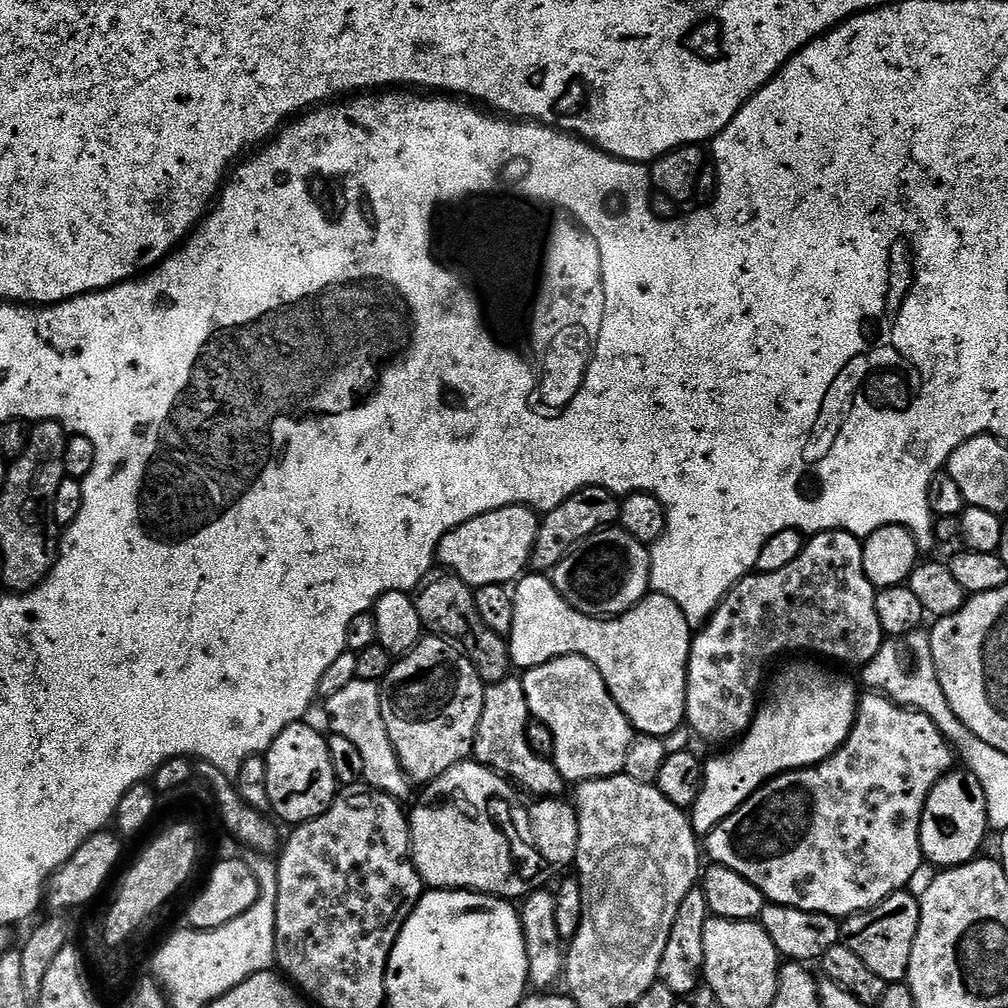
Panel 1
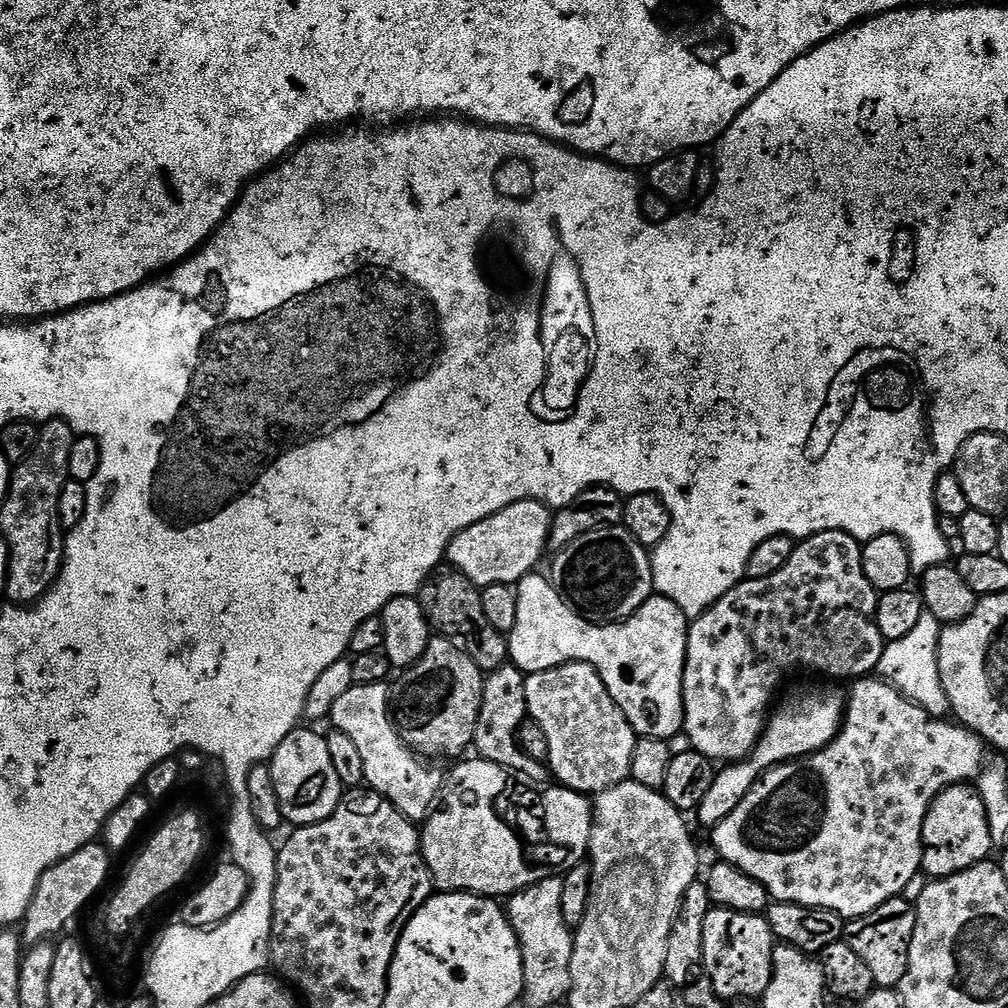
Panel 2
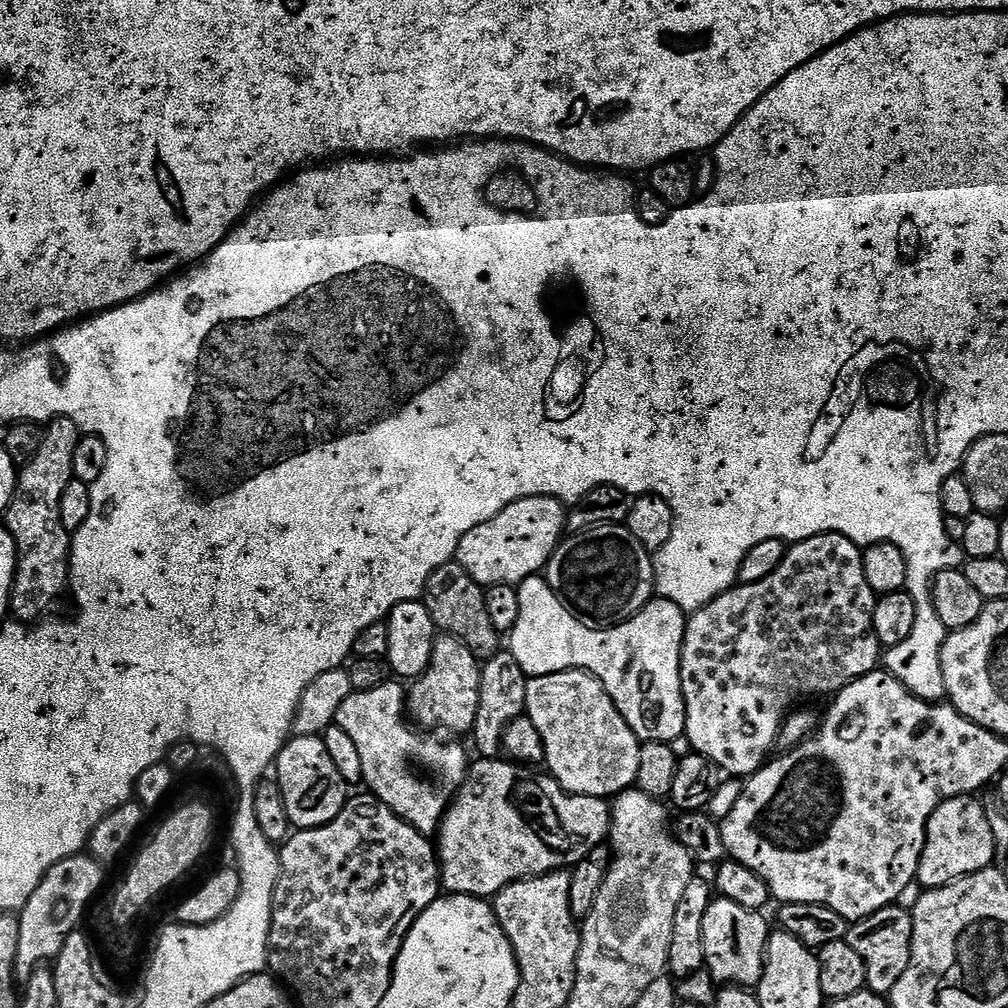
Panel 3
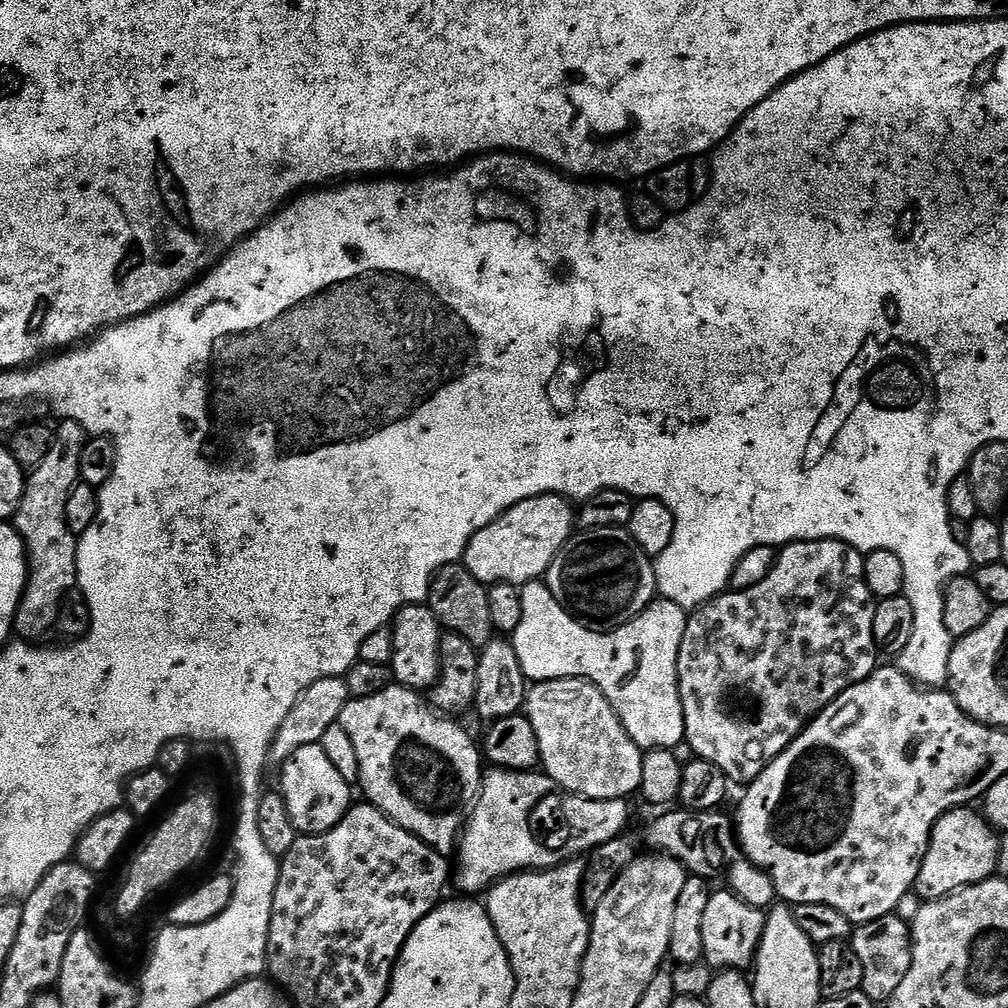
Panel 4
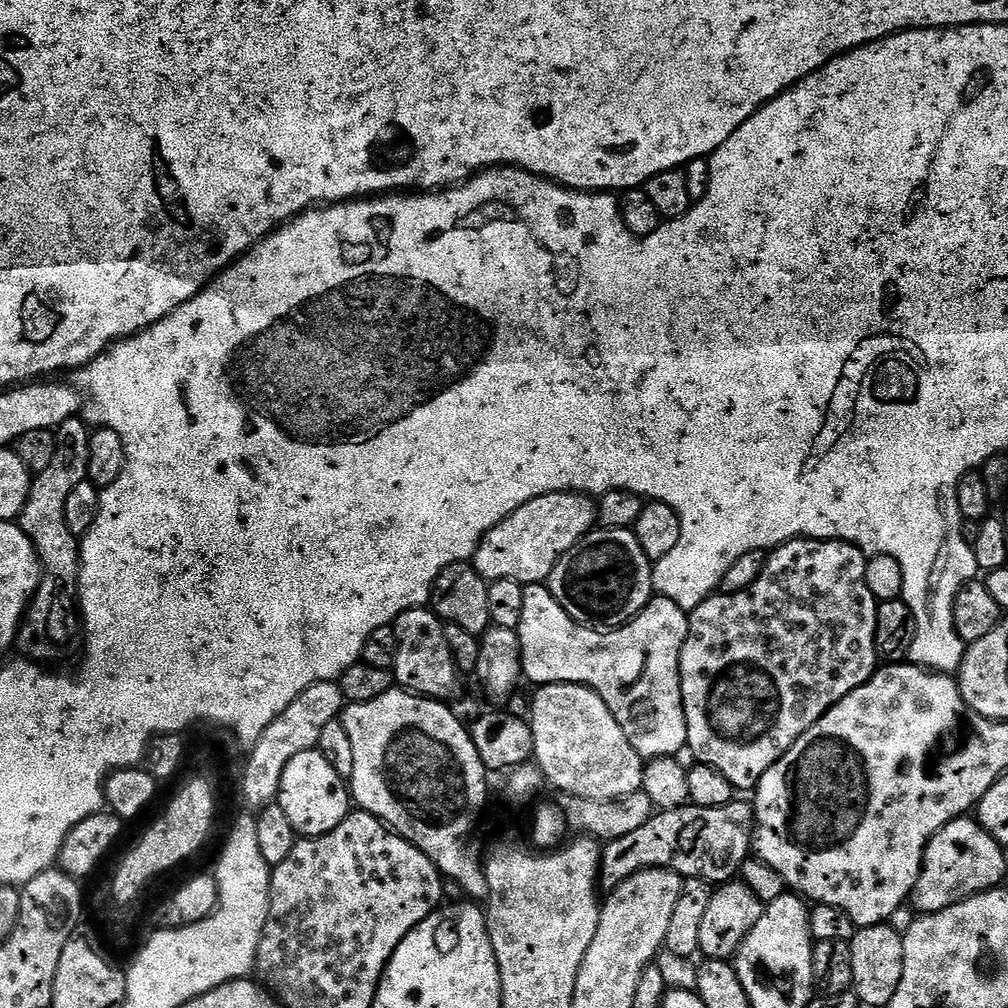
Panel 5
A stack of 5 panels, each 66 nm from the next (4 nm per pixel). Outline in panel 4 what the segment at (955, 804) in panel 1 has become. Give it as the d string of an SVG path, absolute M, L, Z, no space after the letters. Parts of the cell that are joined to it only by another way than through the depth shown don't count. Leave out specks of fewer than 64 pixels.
M965 806L950 810L932 831L922 866L918 870L914 891L922 901L941 900L971 884L980 884L997 875L1000 858L1000 836L975 807Z

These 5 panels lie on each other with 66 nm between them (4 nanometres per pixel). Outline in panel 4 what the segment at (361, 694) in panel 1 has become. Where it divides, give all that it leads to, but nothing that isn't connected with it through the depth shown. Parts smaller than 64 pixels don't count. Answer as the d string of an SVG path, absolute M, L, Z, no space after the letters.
M393 686L382 690L382 694L370 694L370 698L349 699L348 705L342 710L338 722L342 726L342 730L346 730L346 735L350 738L350 742L354 742L354 750L358 754L358 770L360 771L358 784L359 787L364 787L363 799L367 803L373 804L378 810L382 810L382 814L386 814L395 824L402 826L402 830L414 834L419 840L429 844L436 852L452 854L457 851L458 841L463 833L466 817L469 815L472 805L476 803L476 797L480 795L480 785L482 783L482 771L480 772L482 752L478 747L477 741L475 744L468 737L467 730L459 728L452 721L455 719L441 714L425 697L424 701L420 696L423 695L419 691L411 688Z

